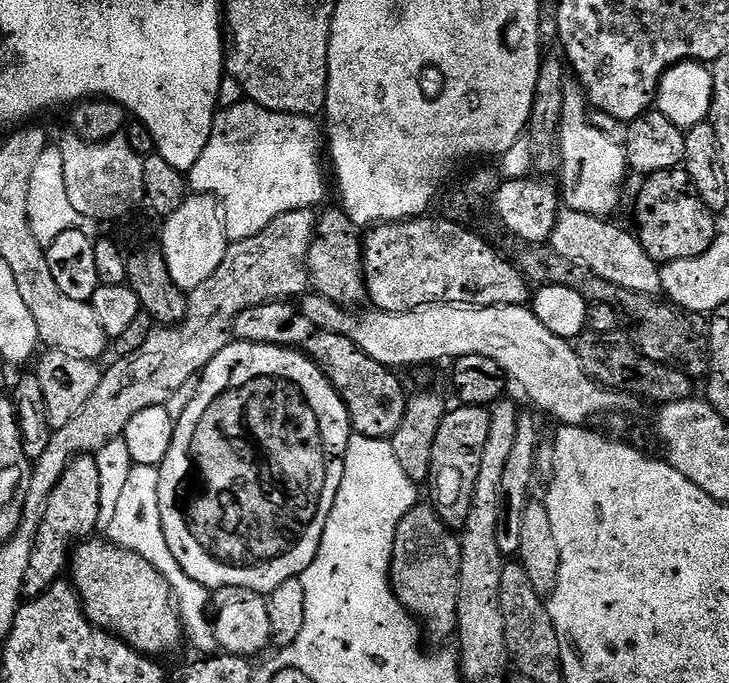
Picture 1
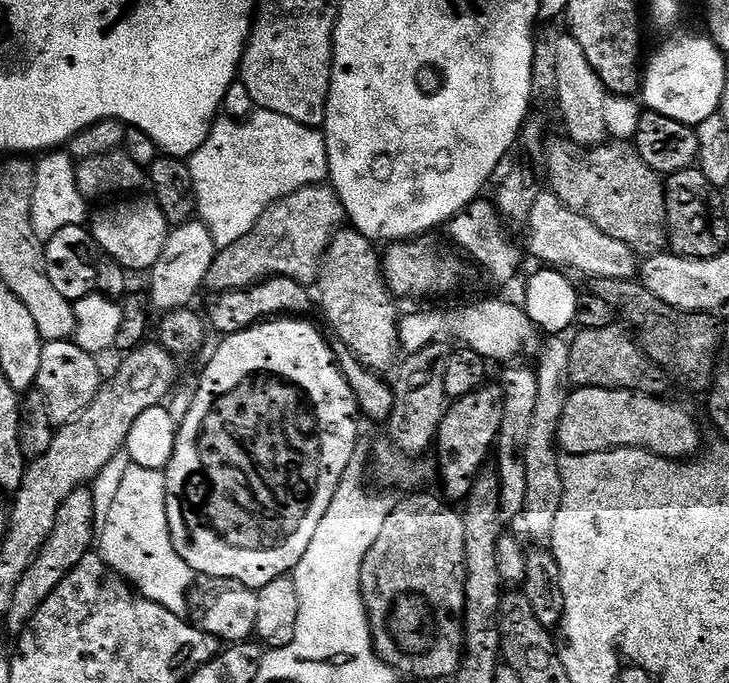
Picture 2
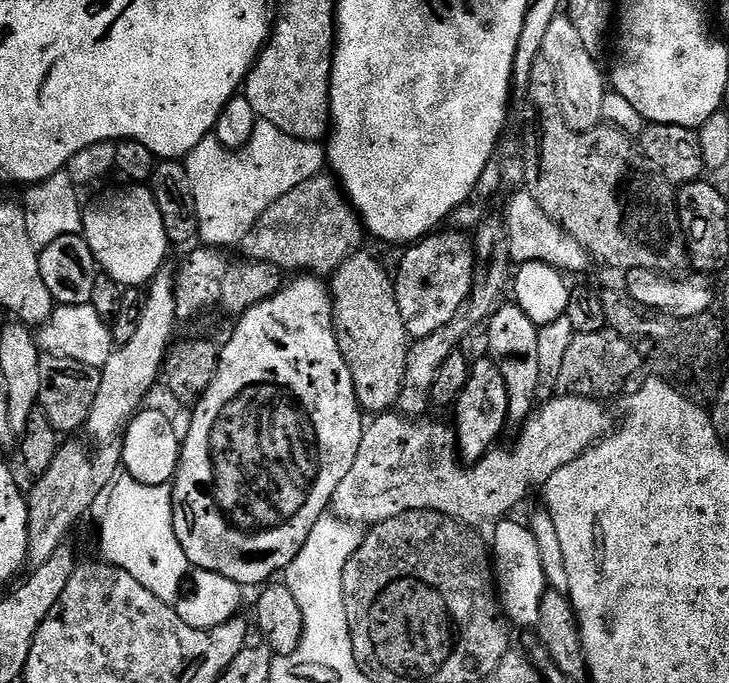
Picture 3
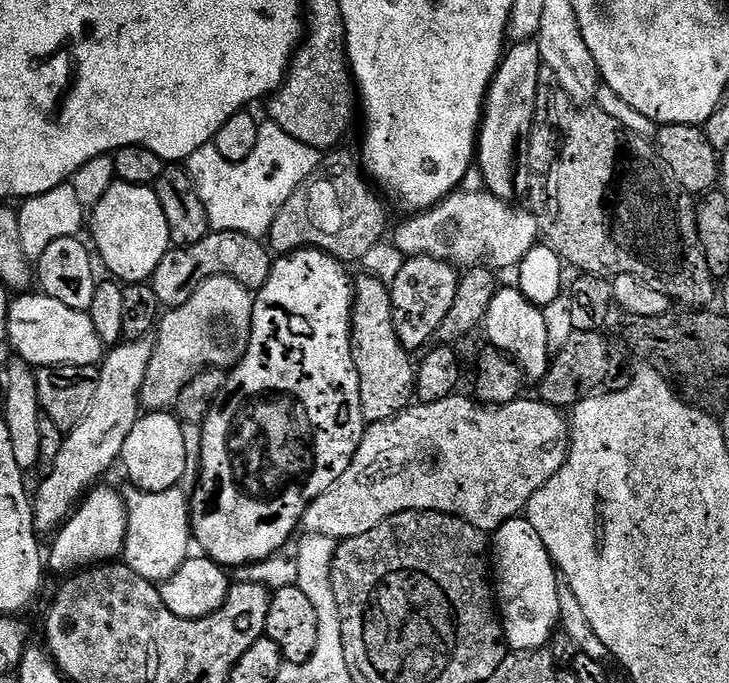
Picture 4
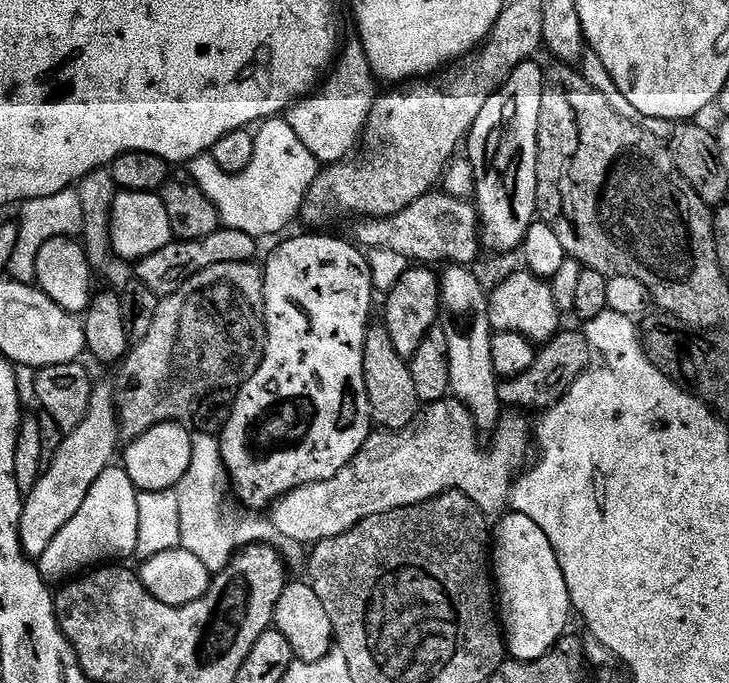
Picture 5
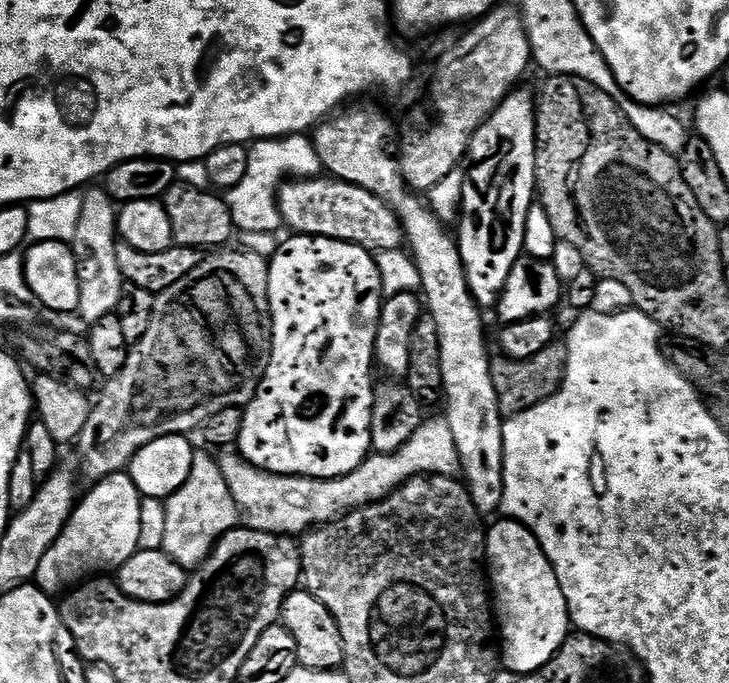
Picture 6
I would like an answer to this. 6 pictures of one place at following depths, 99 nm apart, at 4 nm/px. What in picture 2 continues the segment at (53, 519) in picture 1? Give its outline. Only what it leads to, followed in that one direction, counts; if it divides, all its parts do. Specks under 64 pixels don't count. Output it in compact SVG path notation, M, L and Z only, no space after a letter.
M87 487L79 488L66 498L62 510L58 510L54 530L50 530L50 538L46 538L42 546L40 557L32 563L30 570L26 570L26 574L22 574L22 582L18 582L18 590L14 590L14 602L10 602L6 621L6 627L13 634L19 634L28 627L38 606L54 594L58 582L62 582L62 578L66 578L66 574L70 574L70 570L74 570L74 566L78 566L82 558L93 551L98 540L98 512L96 516L96 500L88 491Z

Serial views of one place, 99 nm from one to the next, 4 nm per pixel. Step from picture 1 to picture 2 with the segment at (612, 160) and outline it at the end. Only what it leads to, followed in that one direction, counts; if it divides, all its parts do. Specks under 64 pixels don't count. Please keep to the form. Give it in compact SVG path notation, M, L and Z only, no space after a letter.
M564 34L556 44L556 96L560 99L560 112L564 115L564 128L569 136L567 139L573 145L599 146L609 139L604 109L609 93L590 62L586 62L582 46L578 46L571 34Z

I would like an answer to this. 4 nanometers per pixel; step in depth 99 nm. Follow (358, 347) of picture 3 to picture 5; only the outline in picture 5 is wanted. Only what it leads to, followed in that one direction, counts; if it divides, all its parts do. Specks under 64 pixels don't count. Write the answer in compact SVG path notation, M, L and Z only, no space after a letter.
M382 326L368 329L364 343L364 381L368 391L368 405L373 425L386 432L400 432L421 411L418 390L414 390L414 378L408 369L409 361L403 360L390 342L390 334Z

